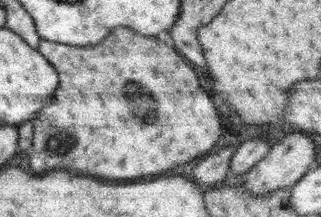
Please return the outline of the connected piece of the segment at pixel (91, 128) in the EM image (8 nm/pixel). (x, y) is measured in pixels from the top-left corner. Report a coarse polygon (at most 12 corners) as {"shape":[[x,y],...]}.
{"shape":[[44,39],[36,174],[190,162],[222,128],[168,44]]}

